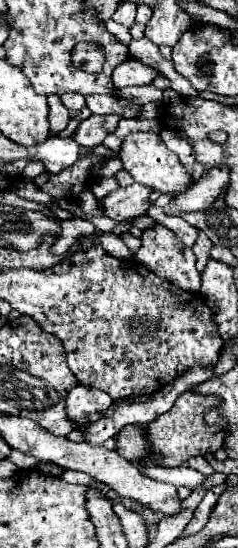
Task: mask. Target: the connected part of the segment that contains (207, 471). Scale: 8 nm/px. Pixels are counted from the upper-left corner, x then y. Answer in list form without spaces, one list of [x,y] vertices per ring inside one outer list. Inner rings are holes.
[[[192,456],[188,462],[186,462],[186,466],[190,466],[190,468],[194,468],[194,470],[198,470],[198,472],[202,472],[204,476],[210,476],[214,470],[212,470],[212,466],[202,458],[202,456]]]

